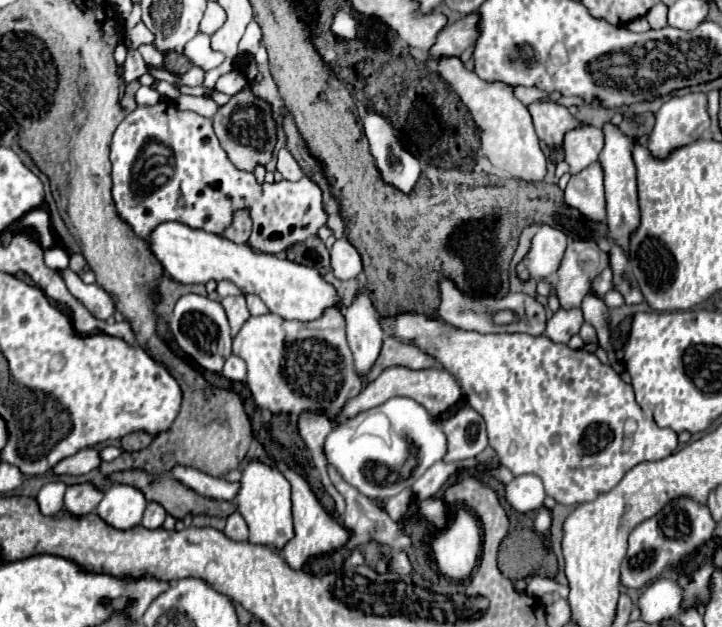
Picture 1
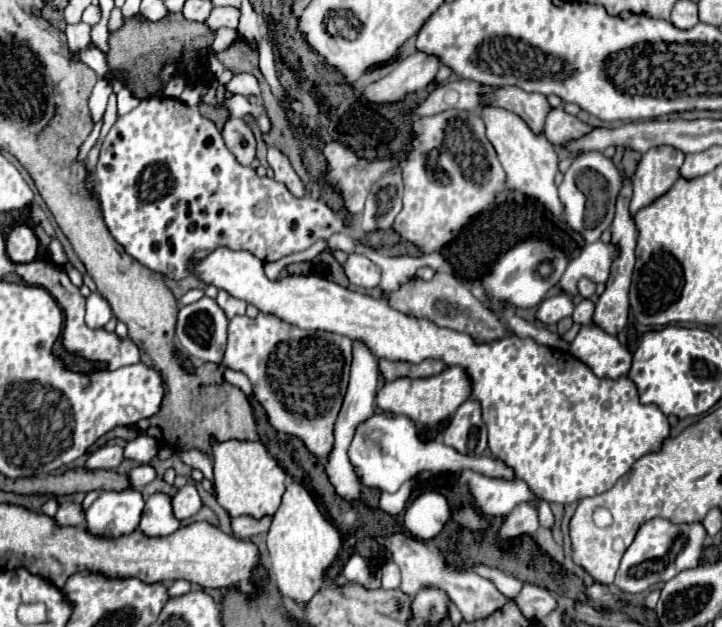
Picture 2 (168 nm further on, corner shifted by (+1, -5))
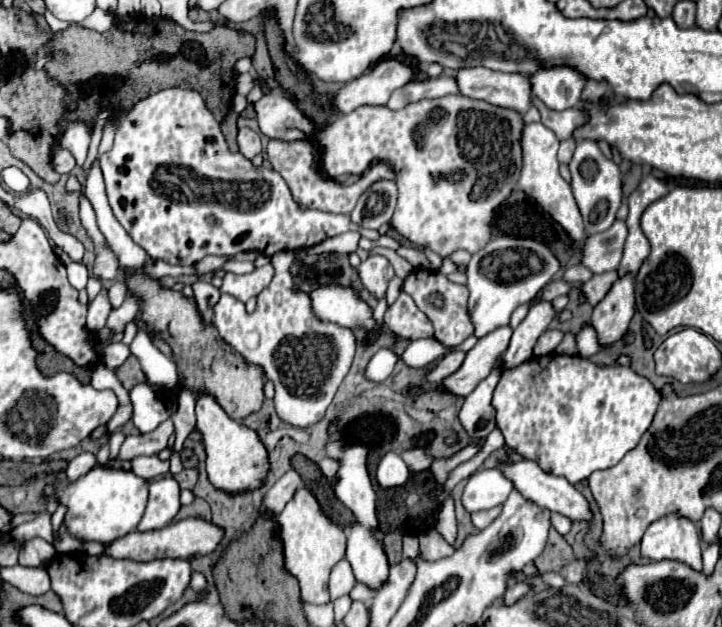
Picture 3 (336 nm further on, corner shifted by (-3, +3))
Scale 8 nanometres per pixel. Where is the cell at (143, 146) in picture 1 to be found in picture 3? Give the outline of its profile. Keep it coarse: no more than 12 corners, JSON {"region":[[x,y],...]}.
{"region":[[191,89],[119,121],[109,205],[151,259],[357,231],[231,153]]}

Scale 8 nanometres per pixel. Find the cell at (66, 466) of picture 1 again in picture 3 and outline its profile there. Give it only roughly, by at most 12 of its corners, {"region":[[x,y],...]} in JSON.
{"region":[[167,419],[155,431],[129,435],[117,461],[157,455],[173,435]]}

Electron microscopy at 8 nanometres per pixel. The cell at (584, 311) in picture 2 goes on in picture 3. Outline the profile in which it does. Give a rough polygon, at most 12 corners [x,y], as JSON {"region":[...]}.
{"region":[[617,271],[593,275],[583,293],[597,305],[617,281]]}

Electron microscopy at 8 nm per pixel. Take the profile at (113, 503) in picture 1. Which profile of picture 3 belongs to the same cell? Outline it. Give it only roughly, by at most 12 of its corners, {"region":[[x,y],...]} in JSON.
{"region":[[95,465],[55,477],[45,501],[67,507],[79,541],[111,543],[135,531],[147,481]]}

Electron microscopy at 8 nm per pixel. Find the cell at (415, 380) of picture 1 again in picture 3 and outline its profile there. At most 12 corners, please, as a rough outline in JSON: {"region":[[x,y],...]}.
{"region":[[499,327],[479,339],[463,365],[443,381],[467,397],[507,351],[513,329]]}

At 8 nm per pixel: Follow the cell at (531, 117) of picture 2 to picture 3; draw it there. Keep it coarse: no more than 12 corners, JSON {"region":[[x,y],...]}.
{"region":[[459,69],[459,93],[525,113],[531,85],[521,73]]}

